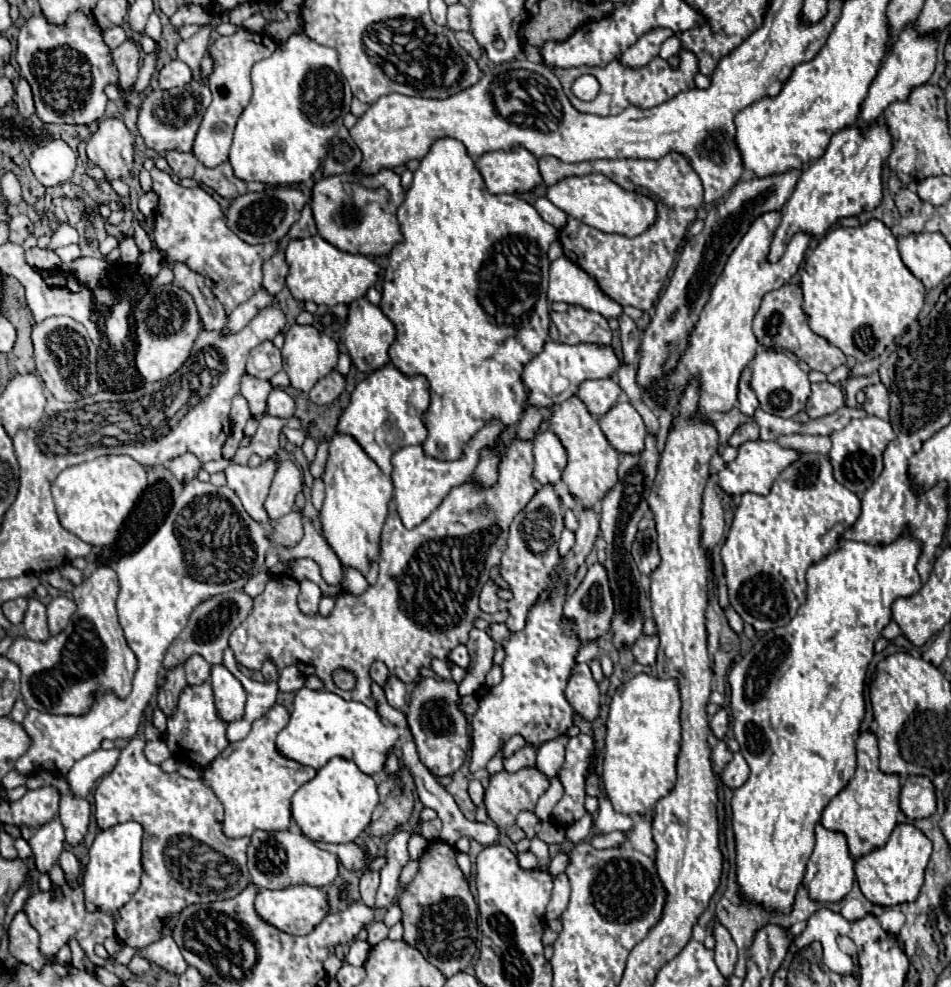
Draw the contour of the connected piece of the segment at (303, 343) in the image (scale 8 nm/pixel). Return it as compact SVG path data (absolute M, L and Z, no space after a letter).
M292 325L286 331L286 343L282 347L282 359L284 359L284 371L290 377L290 385L294 389L310 391L320 379L324 379L330 371L336 369L338 363L338 345L328 335L320 333L312 325Z

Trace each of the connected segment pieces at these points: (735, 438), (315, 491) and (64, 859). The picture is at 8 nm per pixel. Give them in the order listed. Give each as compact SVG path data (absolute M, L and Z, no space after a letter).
M748 421L748 423L740 425L740 427L734 431L734 435L728 439L728 443L730 443L732 447L740 447L742 443L746 443L746 441L756 441L756 439L758 439L758 425L756 425L754 421Z
M315 479L314 487L311 489L311 501L313 506L320 511L325 497L325 485L323 480Z
M63 850L58 863L64 871L66 881L70 883L71 887L78 886L78 875L80 872L80 864L71 850Z

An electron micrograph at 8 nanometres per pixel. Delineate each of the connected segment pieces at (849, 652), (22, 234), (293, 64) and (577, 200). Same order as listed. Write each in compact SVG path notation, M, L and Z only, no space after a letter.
M908 533L898 537L894 543L882 545L882 547L874 547L874 545L860 543L860 541L840 539L836 551L828 553L820 563L816 563L808 569L808 573L806 573L806 583L808 583L806 601L800 605L796 617L786 627L778 627L778 629L766 633L754 645L754 649L748 655L744 655L744 659L738 665L732 667L732 671L728 675L728 683L730 683L730 691L732 691L730 709L732 709L732 717L734 717L732 729L734 729L736 741L740 743L740 753L750 767L748 781L742 787L734 789L734 797L732 797L732 827L734 827L734 837L736 837L736 883L738 883L738 895L744 903L764 905L768 911L784 911L786 915L792 911L794 897L796 897L796 891L802 883L808 855L812 853L812 847L814 847L814 827L820 821L824 807L848 785L850 777L854 777L854 771L856 771L856 735L858 735L860 723L864 719L864 679L866 679L868 663L874 655L874 641L880 637L882 629L892 619L890 605L900 597L912 597L922 587L920 575L916 571L918 557L920 557L920 543L914 537L910 537Z
M14 215L10 219L8 227L10 227L10 237L8 239L12 243L18 243L18 245L22 245L26 241L26 237L34 231L34 225L32 225L32 221L26 215Z
M294 33L268 59L252 67L252 99L240 115L230 149L234 175L244 181L260 181L264 185L296 185L308 181L328 153L328 143L342 125L342 117L350 111L352 91L338 67L338 51L318 45L306 33Z
M602 175L566 177L558 185L552 185L546 197L570 217L580 219L582 223L604 233L638 237L656 223L656 203L650 197L638 191L626 191Z

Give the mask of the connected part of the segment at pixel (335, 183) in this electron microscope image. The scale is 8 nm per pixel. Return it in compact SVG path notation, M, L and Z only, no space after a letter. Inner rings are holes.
M384 169L372 177L356 177L350 173L324 177L312 189L312 211L318 233L334 247L346 253L360 255L388 255L396 243L402 241L400 225L396 219L398 205L404 201L400 177Z

